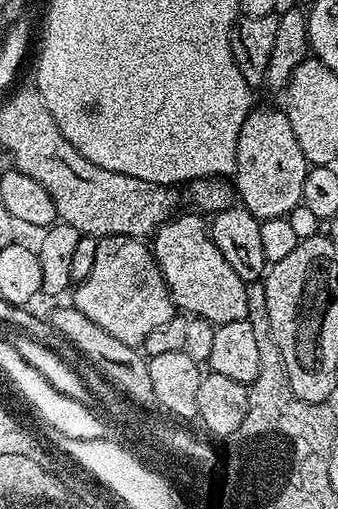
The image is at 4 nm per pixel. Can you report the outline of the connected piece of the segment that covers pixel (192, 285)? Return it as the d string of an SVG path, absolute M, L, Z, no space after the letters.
M177 213L170 221L163 222L150 238L150 249L168 285L173 307L185 315L205 318L216 326L247 319L247 285L238 272L226 264L226 256L218 252L209 233L209 223L199 213L184 213Z

